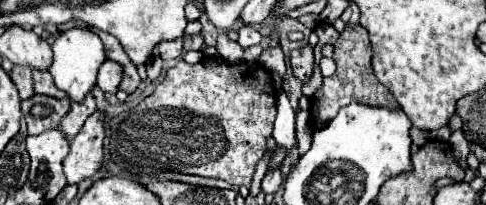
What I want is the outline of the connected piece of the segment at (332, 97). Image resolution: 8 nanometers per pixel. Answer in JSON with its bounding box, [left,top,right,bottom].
[311,23,401,129]

